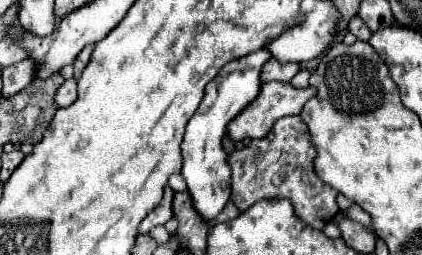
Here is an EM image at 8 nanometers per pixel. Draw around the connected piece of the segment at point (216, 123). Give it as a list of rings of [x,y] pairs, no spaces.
[[[257,50],[251,52],[239,60],[231,60],[227,62],[219,76],[209,82],[207,86],[207,94],[203,98],[203,104],[199,106],[199,110],[193,114],[193,118],[187,124],[187,132],[185,132],[185,140],[181,144],[183,150],[183,178],[189,186],[189,194],[193,200],[195,210],[199,212],[199,216],[213,224],[215,218],[219,216],[219,212],[225,208],[225,204],[229,202],[231,196],[231,168],[227,164],[227,154],[221,146],[221,138],[225,134],[227,124],[251,102],[255,100],[259,88],[261,88],[261,66],[269,60],[269,52],[267,50]]]

